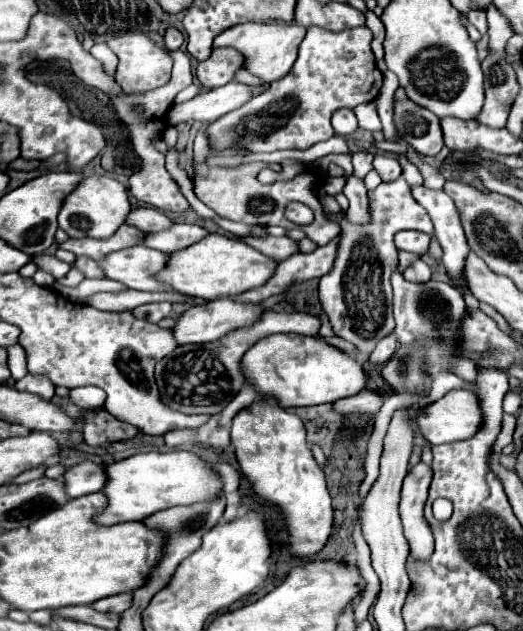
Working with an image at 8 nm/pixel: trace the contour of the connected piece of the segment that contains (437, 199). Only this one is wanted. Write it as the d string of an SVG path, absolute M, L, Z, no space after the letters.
M425 185L411 187L411 193L415 201L421 207L425 207L435 225L435 235L443 247L443 265L449 277L453 279L455 285L465 285L463 267L465 257L469 253L469 245L451 197L447 197L445 191L435 191Z

